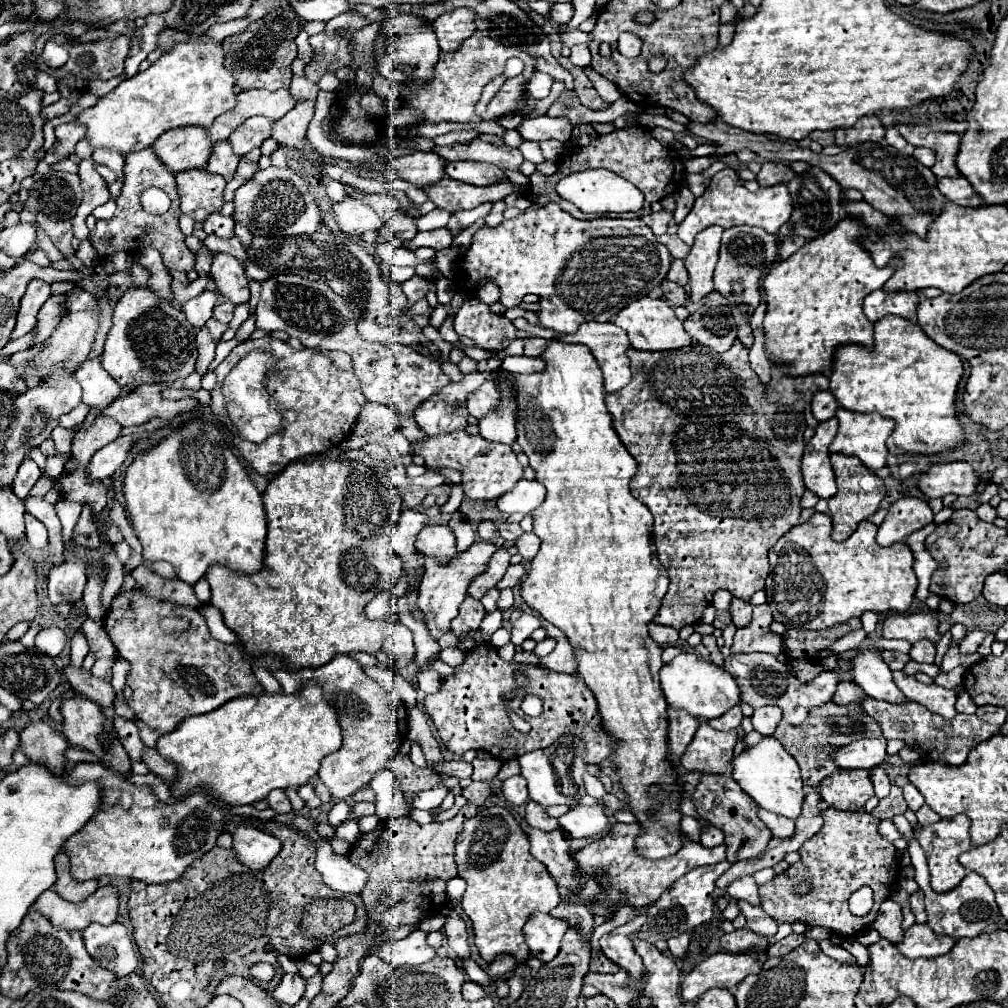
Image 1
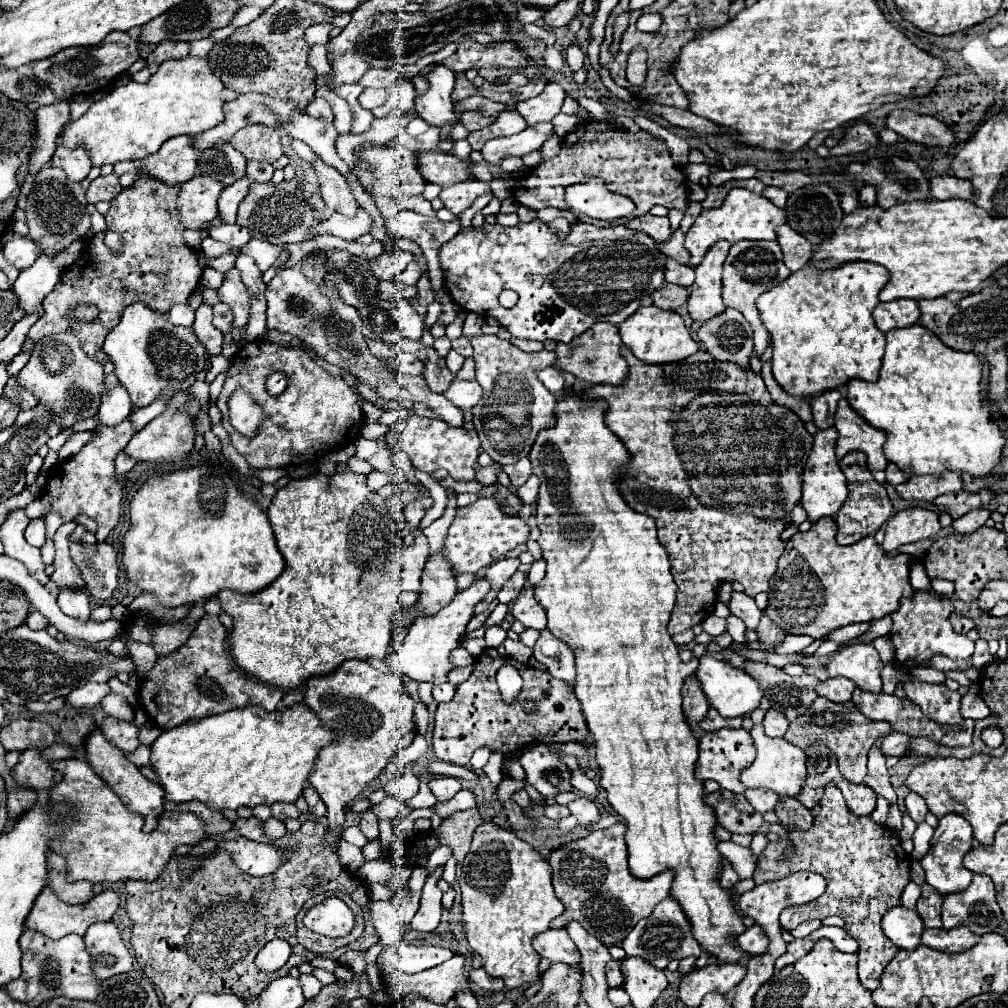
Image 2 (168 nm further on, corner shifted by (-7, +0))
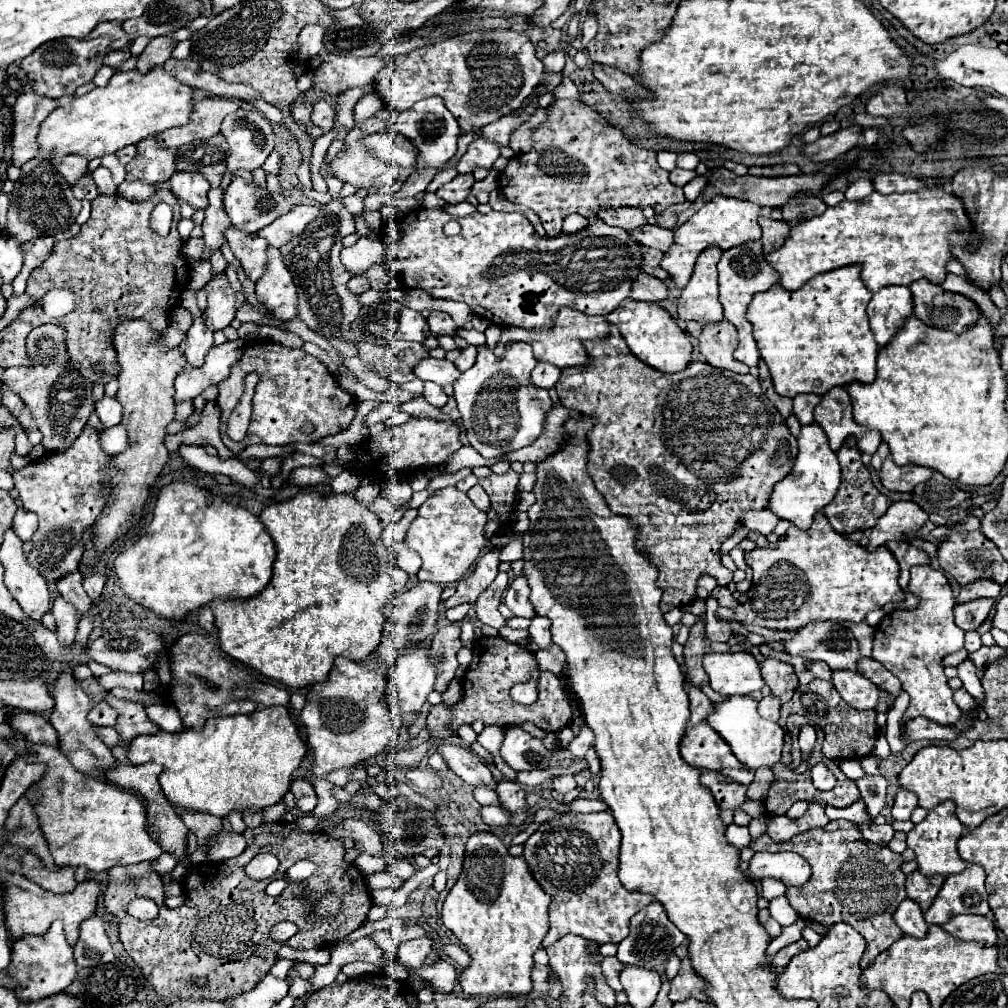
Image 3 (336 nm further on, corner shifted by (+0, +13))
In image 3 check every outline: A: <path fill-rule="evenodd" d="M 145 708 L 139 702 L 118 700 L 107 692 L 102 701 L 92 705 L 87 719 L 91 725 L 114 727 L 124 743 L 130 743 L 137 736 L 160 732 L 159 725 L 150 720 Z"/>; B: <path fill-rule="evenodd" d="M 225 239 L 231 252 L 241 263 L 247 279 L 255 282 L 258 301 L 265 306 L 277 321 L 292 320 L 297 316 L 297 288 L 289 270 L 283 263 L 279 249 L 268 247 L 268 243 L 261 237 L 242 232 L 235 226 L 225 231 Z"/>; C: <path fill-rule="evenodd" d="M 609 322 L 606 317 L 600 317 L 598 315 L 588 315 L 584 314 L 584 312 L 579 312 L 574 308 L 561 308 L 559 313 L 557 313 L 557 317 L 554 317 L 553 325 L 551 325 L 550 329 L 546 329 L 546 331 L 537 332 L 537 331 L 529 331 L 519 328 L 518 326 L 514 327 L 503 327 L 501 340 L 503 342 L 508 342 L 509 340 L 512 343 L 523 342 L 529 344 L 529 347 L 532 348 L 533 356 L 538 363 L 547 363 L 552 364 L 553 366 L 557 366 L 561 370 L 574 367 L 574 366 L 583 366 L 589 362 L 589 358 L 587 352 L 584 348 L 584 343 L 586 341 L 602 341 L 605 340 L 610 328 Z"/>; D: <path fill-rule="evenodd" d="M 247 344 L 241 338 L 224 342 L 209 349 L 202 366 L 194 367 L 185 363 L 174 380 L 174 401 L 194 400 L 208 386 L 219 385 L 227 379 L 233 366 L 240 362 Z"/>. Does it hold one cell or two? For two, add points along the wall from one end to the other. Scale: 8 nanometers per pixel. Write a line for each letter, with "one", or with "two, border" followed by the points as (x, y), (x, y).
A: two, border (104, 698), (117, 713), (114, 726)
B: two, border (267, 246), (264, 252), (266, 255), (265, 268), (256, 282)
C: one
D: one

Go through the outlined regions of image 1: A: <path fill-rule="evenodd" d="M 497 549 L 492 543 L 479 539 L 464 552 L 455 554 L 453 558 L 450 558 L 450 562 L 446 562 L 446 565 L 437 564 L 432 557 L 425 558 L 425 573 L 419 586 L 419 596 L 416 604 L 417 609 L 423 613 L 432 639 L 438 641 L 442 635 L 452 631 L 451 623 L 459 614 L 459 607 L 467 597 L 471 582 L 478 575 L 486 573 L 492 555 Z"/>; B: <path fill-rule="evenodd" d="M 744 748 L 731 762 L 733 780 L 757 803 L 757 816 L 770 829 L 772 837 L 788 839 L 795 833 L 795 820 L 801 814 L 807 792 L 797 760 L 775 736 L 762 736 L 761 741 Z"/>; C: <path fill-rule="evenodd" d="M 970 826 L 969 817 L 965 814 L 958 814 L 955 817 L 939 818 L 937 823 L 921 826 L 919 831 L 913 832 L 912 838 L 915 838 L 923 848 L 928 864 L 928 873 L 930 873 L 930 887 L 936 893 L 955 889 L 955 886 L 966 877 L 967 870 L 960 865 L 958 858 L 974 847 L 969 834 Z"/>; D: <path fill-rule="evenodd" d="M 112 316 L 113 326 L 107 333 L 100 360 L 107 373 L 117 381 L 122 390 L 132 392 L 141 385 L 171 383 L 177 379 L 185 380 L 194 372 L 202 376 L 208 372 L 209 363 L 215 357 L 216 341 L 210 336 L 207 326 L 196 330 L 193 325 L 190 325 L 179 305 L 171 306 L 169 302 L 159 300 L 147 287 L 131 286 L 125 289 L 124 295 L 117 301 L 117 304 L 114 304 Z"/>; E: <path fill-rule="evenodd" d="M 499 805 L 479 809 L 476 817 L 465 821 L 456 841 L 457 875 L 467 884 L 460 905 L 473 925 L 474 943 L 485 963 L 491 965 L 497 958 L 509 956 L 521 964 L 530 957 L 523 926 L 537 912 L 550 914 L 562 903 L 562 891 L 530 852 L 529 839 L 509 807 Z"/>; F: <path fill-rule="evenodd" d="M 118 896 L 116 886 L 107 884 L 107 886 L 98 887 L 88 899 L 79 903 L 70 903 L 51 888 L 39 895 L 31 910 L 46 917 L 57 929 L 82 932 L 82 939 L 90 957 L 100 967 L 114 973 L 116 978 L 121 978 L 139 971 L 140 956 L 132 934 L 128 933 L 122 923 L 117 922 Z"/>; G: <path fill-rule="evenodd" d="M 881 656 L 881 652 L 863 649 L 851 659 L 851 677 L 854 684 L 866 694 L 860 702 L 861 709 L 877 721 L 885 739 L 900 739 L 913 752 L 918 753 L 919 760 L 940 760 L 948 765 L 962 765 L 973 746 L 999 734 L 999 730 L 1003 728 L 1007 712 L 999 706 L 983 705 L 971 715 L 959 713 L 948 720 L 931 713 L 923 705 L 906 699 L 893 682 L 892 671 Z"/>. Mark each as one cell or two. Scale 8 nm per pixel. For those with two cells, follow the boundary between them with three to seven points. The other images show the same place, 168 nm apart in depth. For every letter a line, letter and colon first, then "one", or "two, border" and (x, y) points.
A: one
B: two, border (759, 808), (766, 808), (794, 820)
C: one
D: two, border (198, 330), (194, 338), (197, 352), (196, 371)
E: one
F: two, border (116, 922), (106, 925), (91, 922), (82, 932)
G: two, border (866, 696), (894, 703), (899, 703), (906, 699)

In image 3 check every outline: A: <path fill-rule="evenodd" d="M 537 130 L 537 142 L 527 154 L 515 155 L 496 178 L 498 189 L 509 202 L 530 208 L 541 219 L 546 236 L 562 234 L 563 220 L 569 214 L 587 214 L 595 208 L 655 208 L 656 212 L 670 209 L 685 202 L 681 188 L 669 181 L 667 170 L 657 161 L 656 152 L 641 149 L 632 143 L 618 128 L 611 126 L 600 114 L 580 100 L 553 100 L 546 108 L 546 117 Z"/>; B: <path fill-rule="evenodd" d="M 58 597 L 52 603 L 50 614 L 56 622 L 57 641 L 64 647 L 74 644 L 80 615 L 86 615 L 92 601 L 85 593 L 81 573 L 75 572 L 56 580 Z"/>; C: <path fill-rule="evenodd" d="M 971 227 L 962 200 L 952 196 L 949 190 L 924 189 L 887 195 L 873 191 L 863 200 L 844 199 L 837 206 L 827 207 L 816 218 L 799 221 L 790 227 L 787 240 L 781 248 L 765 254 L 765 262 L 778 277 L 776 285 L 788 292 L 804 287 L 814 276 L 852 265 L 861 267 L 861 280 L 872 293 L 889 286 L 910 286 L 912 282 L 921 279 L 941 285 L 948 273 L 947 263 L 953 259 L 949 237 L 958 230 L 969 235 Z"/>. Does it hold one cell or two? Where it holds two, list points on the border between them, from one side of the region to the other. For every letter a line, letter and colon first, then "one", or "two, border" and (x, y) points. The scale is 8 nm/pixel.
A: one
B: two, border (59, 596), (67, 600), (80, 614)
C: one

